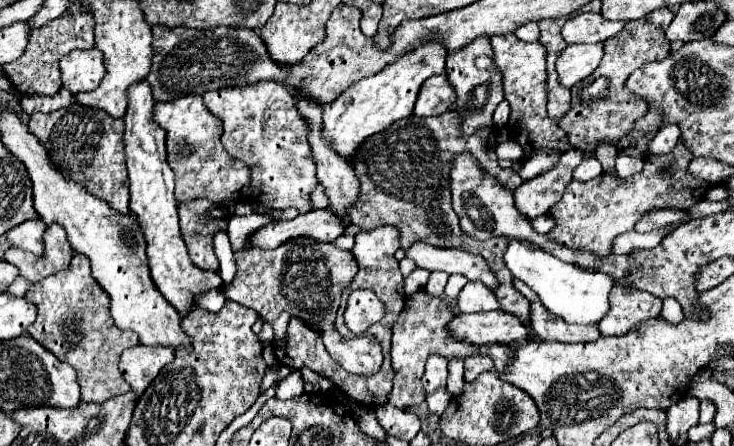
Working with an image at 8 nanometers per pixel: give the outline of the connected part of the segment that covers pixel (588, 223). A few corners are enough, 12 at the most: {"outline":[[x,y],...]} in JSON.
{"outline":[[679,141],[627,181],[571,181],[549,239],[609,257],[649,211],[689,209],[713,185]]}

